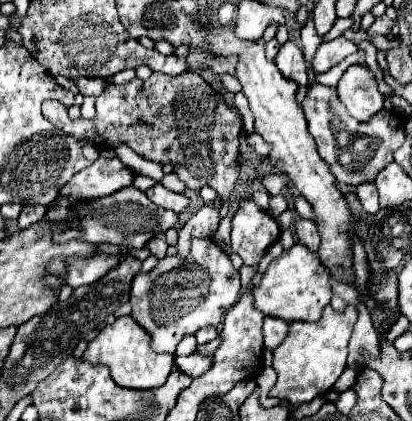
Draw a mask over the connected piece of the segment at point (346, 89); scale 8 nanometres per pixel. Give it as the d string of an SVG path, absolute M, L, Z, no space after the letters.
M351 65L339 79L339 99L345 103L351 117L369 121L369 117L383 109L385 97L377 89L373 71L365 65Z

